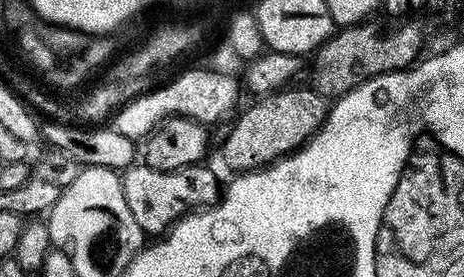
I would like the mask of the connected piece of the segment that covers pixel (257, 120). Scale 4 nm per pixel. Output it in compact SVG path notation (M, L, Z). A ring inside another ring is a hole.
M286 88L275 94L266 94L258 97L254 106L249 106L237 118L237 123L229 130L225 143L221 146L221 158L233 169L233 172L252 172L269 166L279 158L300 150L310 138L316 134L317 129L325 122L327 113L326 99L322 98L316 90L293 90L297 88Z

